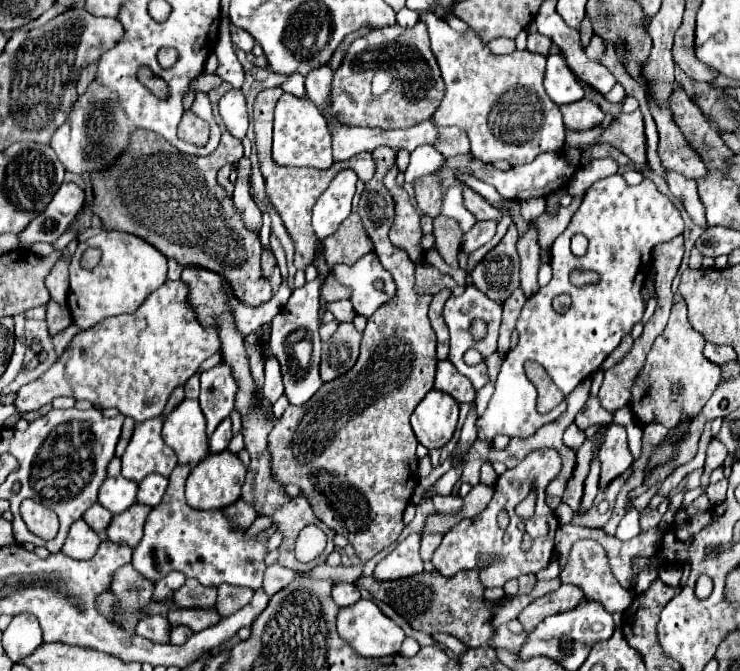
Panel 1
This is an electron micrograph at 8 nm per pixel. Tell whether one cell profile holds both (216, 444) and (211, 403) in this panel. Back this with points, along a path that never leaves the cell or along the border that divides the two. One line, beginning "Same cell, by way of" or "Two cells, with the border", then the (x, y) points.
Two cells, with the border (208, 438), (211, 438), (211, 435), (215, 432), (215, 429), (226, 418), (230, 418)

